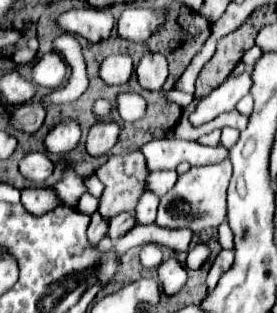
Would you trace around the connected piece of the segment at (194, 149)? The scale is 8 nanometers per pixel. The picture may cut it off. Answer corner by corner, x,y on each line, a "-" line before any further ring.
221,129
203,135
197,141
181,141
181,139
167,139
167,141
151,141
141,147
149,171
155,169
175,169
179,163
187,161
191,167
201,165
215,165
217,161
225,161
227,149
220,144

